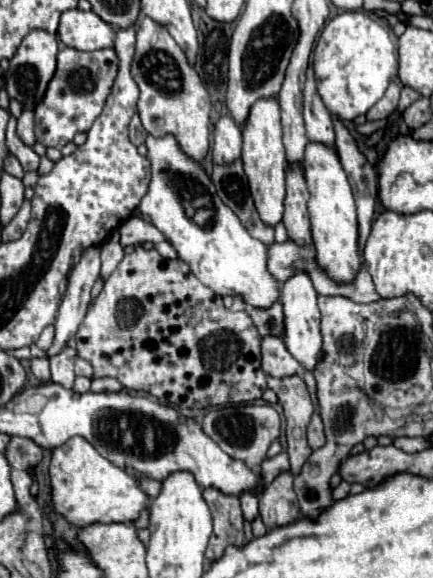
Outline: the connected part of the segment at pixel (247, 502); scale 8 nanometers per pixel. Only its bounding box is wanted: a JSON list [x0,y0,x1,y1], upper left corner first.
[240,493,258,523]

